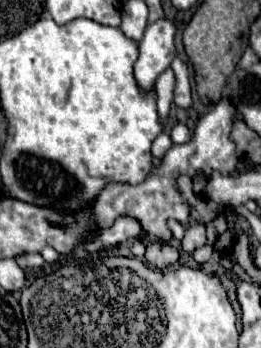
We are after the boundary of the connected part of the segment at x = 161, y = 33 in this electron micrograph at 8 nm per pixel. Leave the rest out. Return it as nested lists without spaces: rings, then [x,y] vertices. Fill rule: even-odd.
[[[157,20],[147,26],[139,42],[139,58],[135,62],[135,80],[143,92],[155,90],[155,80],[169,68],[175,52],[175,26],[171,20]]]

